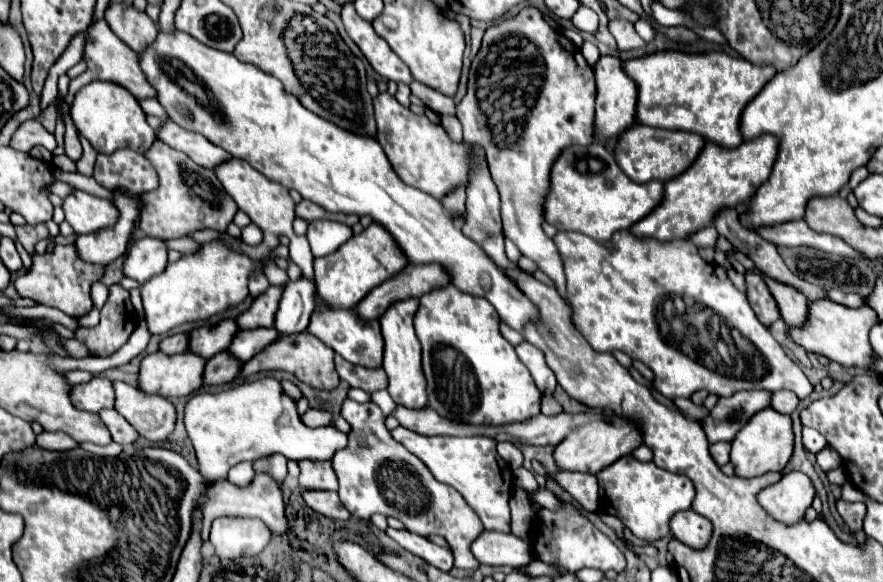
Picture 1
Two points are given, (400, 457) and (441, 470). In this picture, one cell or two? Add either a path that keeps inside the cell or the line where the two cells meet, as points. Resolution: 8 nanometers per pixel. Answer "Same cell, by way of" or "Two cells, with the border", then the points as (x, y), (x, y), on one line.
Two cells, with the border (389, 429), (391, 439), (402, 444), (414, 456), (422, 460), (438, 482), (458, 490), (463, 499), (470, 505), (470, 508), (476, 513)

